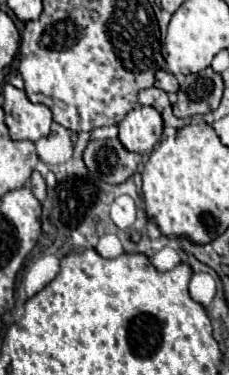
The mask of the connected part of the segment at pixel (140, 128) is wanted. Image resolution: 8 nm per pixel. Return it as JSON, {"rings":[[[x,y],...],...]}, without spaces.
{"rings":[[[136,107],[118,123],[120,143],[134,153],[150,153],[162,137],[162,117],[152,107]]]}

